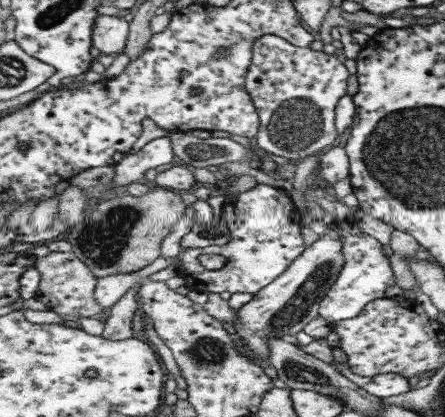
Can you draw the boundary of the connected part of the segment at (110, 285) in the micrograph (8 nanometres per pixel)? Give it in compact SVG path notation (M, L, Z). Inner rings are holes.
M143 273L112 274L97 278L93 297L95 303L106 312L135 283L143 283Z

